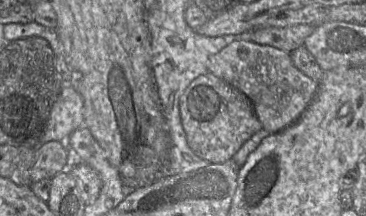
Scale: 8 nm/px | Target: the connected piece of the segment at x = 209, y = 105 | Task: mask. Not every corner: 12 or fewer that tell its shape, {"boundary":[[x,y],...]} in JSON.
{"boundary":[[210,72],[180,97],[189,147],[215,164],[263,129]]}

